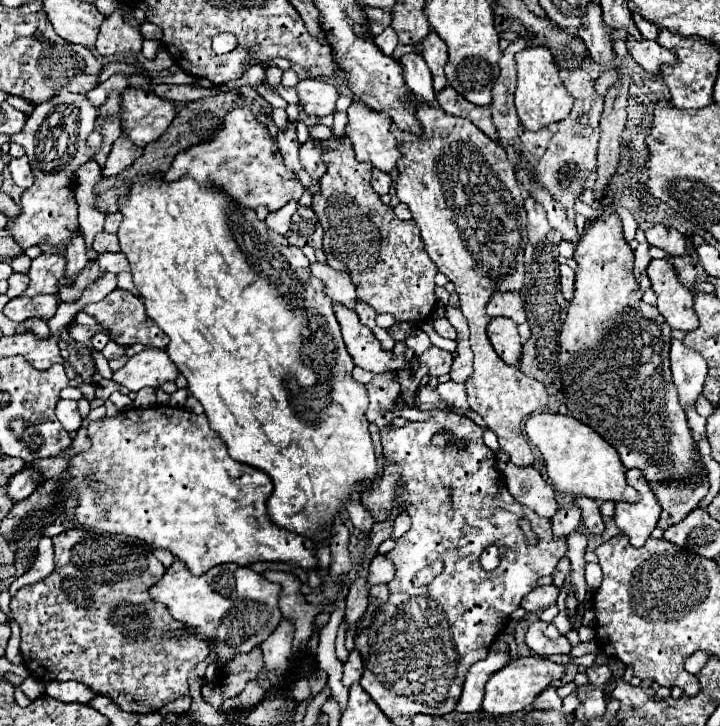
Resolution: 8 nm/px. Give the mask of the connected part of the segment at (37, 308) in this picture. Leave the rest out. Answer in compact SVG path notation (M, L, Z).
M40 294L34 298L18 296L6 304L4 316L14 322L24 322L28 318L50 320L56 314L56 306L58 306L56 296L48 296L48 294Z

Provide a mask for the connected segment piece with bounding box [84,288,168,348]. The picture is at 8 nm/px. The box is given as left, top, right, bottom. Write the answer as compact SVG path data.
M116 288L104 300L100 300L96 304L88 304L84 308L84 312L90 314L102 328L106 328L110 332L110 340L114 340L116 344L122 344L122 346L144 344L144 346L154 346L154 348L168 346L168 336L156 326L156 322L152 322L152 318L148 318L142 298L134 296L132 292Z

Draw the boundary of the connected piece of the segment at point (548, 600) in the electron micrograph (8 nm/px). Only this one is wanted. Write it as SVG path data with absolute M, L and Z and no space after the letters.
M554 584L542 586L542 588L538 586L522 598L522 606L524 606L526 612L536 612L540 608L548 608L548 606L556 604L556 598L558 598L558 588Z

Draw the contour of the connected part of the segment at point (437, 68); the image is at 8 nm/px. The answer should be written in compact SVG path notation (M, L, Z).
M430 32L424 40L422 40L422 48L424 48L424 60L434 76L434 90L440 92L446 86L446 76L444 76L444 66L448 60L448 50L444 40L440 40L436 36L436 32Z

